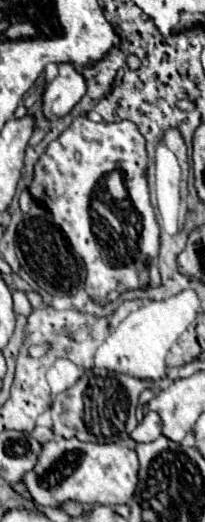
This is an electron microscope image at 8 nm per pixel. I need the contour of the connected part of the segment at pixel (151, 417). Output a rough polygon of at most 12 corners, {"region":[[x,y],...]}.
{"region":[[146,412],[132,432],[136,442],[152,442],[162,434],[162,420]]}

